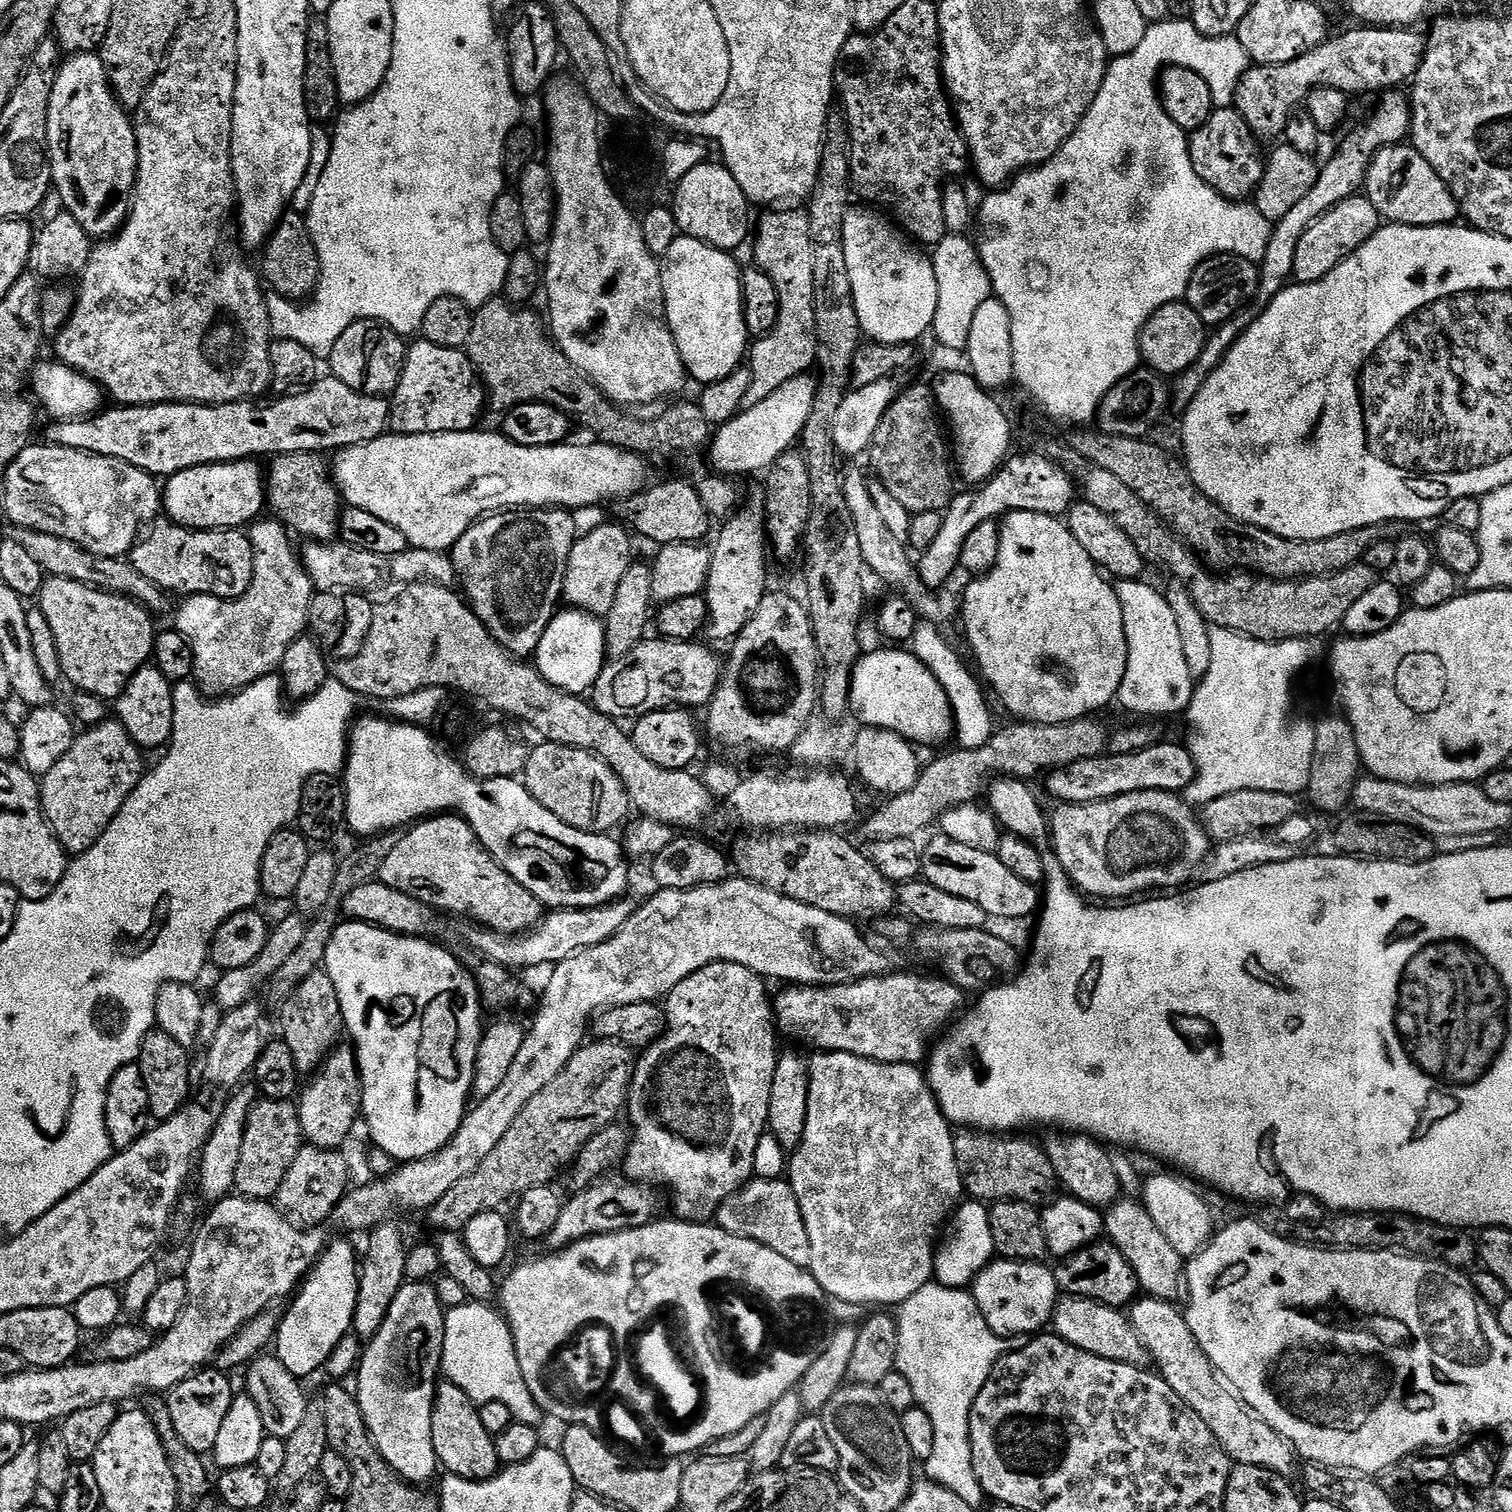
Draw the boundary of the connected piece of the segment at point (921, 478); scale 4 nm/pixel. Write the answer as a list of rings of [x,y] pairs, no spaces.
[[[916,384],[913,388],[905,387],[901,391],[890,410],[886,410],[882,422],[878,422],[878,430],[874,430],[866,460],[872,463],[876,471],[875,479],[880,480],[891,497],[900,502],[912,516],[947,512],[954,495],[954,460],[950,455],[945,429],[938,419],[936,393],[929,385],[927,388],[924,384]]]

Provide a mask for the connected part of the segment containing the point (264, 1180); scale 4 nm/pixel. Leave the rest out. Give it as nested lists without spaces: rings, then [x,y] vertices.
[[[257,1099],[248,1115],[242,1138],[235,1191],[250,1200],[271,1201],[282,1186],[282,1178],[286,1178],[286,1170],[290,1170],[294,1158],[298,1158],[298,1150],[305,1144],[300,1109],[292,1100]]]

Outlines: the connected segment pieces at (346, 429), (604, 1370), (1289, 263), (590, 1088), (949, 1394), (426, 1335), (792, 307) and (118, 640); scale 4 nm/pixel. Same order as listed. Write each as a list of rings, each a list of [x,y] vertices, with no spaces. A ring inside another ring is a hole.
[[[317,379],[303,390],[293,391],[296,392],[293,396],[280,396],[277,400],[257,398],[229,404],[129,404],[105,407],[94,416],[49,423],[43,439],[57,448],[114,458],[130,466],[138,466],[138,470],[149,472],[151,476],[167,478],[194,466],[227,464],[260,456],[271,458],[282,452],[332,454],[341,448],[376,440],[389,431],[390,404],[385,397],[367,396],[358,390],[350,390],[346,382],[327,379]]]
[[[669,1218],[669,1220],[660,1220],[657,1219],[655,1222],[651,1224],[647,1224],[646,1226],[642,1226],[641,1228],[628,1228],[624,1232],[615,1232],[614,1234],[602,1234],[601,1236],[591,1236],[590,1238],[586,1238],[585,1240],[580,1240],[577,1244],[572,1244],[569,1248],[562,1248],[556,1251],[553,1251],[552,1256],[540,1256],[537,1260],[528,1260],[525,1264],[520,1264],[516,1269],[513,1270],[512,1273],[509,1274],[505,1280],[502,1280],[502,1283],[498,1288],[498,1300],[501,1300],[504,1303],[504,1308],[502,1307],[502,1315],[505,1320],[508,1321],[508,1327],[512,1330],[512,1341],[514,1342],[514,1346],[516,1347],[516,1357],[518,1358],[518,1366],[522,1370],[522,1378],[526,1382],[526,1386],[530,1390],[530,1394],[536,1398],[537,1401],[549,1404],[549,1408],[546,1408],[546,1412],[548,1412],[552,1416],[556,1416],[561,1412],[564,1415],[564,1424],[571,1426],[573,1424],[577,1424],[578,1426],[586,1426],[586,1430],[590,1430],[597,1436],[598,1434],[598,1426],[608,1426],[612,1420],[616,1420],[616,1434],[618,1434],[618,1442],[622,1442],[624,1438],[628,1438],[628,1444],[635,1450],[637,1453],[644,1452],[648,1448],[648,1434],[656,1435],[656,1440],[660,1443],[661,1453],[664,1454],[684,1454],[680,1452],[696,1452],[699,1453],[703,1445],[709,1444],[710,1442],[714,1442],[718,1438],[722,1438],[726,1434],[734,1434],[734,1430],[742,1430],[742,1426],[746,1426],[746,1422],[754,1422],[754,1418],[758,1418],[759,1416],[763,1416],[764,1413],[770,1410],[770,1406],[774,1406],[774,1402],[778,1402],[778,1398],[782,1398],[782,1394],[786,1394],[787,1392],[793,1391],[799,1385],[800,1379],[806,1374],[806,1370],[810,1370],[810,1366],[812,1363],[818,1358],[818,1354],[824,1349],[824,1345],[830,1335],[830,1327],[828,1328],[828,1324],[824,1321],[824,1312],[822,1309],[816,1305],[816,1300],[825,1299],[826,1293],[822,1290],[822,1286],[820,1285],[815,1278],[813,1278],[811,1271],[805,1270],[803,1268],[799,1268],[798,1266],[794,1266],[794,1262],[789,1262],[787,1258],[782,1258],[782,1254],[777,1254],[774,1250],[770,1250],[766,1246],[762,1246],[758,1242],[754,1242],[750,1238],[738,1238],[734,1234],[730,1234],[726,1230],[722,1230],[719,1226],[713,1226],[711,1223],[705,1222],[702,1224],[693,1224],[686,1220],[678,1220],[675,1218]],[[632,1324],[648,1324],[648,1328],[656,1328],[656,1330],[672,1330],[672,1328],[676,1328],[676,1330],[680,1330],[680,1350],[684,1352],[684,1356],[686,1356],[686,1362],[682,1362],[682,1366],[686,1368],[686,1370],[645,1370],[643,1372],[640,1368],[640,1364],[638,1360],[632,1360],[632,1356],[638,1356],[638,1354],[646,1354],[648,1352],[648,1344],[642,1344],[642,1332],[638,1334],[640,1336],[640,1344],[624,1344],[622,1346],[622,1350],[620,1350],[620,1336],[624,1334],[624,1331],[628,1328],[632,1328]],[[670,1386],[692,1386],[694,1388],[694,1392],[696,1392],[696,1404],[694,1404],[694,1408],[688,1412],[688,1414],[660,1414],[660,1411],[654,1407],[648,1407],[644,1405],[638,1398],[638,1395],[641,1393],[642,1389],[650,1390],[652,1394],[654,1394],[654,1399],[661,1400],[670,1390]]]
[[[1388,90],[1379,97],[1380,105],[1372,112],[1372,117],[1365,124],[1360,124],[1340,145],[1336,148],[1336,153],[1322,164],[1318,174],[1318,182],[1297,204],[1290,209],[1290,214],[1286,214],[1282,219],[1275,221],[1270,242],[1266,246],[1266,254],[1258,261],[1260,270],[1260,284],[1256,289],[1253,306],[1245,306],[1231,316],[1226,323],[1219,325],[1216,332],[1207,337],[1202,346],[1202,354],[1198,354],[1198,362],[1186,370],[1182,370],[1179,376],[1175,377],[1172,389],[1171,411],[1183,414],[1188,411],[1189,406],[1194,402],[1194,398],[1202,390],[1206,378],[1214,374],[1214,370],[1226,358],[1226,354],[1238,342],[1238,338],[1248,329],[1251,324],[1260,316],[1261,310],[1273,300],[1278,293],[1289,283],[1294,266],[1294,250],[1298,248],[1298,242],[1302,234],[1315,220],[1322,218],[1326,210],[1330,210],[1346,198],[1357,195],[1361,191],[1364,179],[1368,173],[1370,162],[1374,154],[1378,154],[1380,148],[1385,148],[1391,144],[1403,144],[1409,139],[1412,126],[1412,109],[1407,95],[1403,96],[1403,91]]]
[[[593,1039],[581,1046],[574,1058],[570,1058],[566,1070],[562,1070],[562,1074],[558,1074],[554,1082],[548,1083],[539,1094],[530,1098],[530,1102],[526,1102],[526,1106],[522,1106],[522,1114],[514,1118],[514,1123],[510,1125],[510,1130],[506,1130],[502,1142],[494,1146],[493,1152],[478,1165],[478,1170],[450,1186],[450,1191],[442,1194],[434,1207],[427,1209],[426,1217],[433,1224],[433,1229],[436,1232],[463,1233],[464,1227],[474,1218],[478,1218],[478,1214],[503,1209],[502,1206],[508,1199],[511,1201],[531,1188],[551,1185],[552,1179],[560,1171],[561,1175],[576,1161],[576,1155],[586,1146],[586,1142],[590,1142],[590,1138],[621,1119],[628,1102],[633,1067],[633,1049],[627,1048],[618,1040]]]
[[[935,1282],[922,1286],[918,1294],[910,1294],[910,1298],[899,1305],[895,1317],[898,1326],[896,1371],[910,1382],[916,1407],[926,1410],[934,1426],[934,1450],[926,1461],[927,1479],[979,1509],[986,1497],[974,1474],[970,1410],[994,1366],[1010,1351],[1009,1341],[986,1326],[986,1318],[982,1318],[971,1291],[947,1288]]]
[[[405,1282],[386,1314],[386,1322],[382,1322],[382,1330],[378,1330],[378,1334],[363,1345],[358,1371],[354,1376],[354,1395],[360,1403],[360,1413],[372,1441],[376,1443],[376,1449],[401,1480],[417,1486],[427,1485],[427,1480],[438,1472],[436,1451],[432,1445],[432,1406],[437,1380],[442,1372],[445,1315],[446,1309],[431,1283]]]
[[[768,210],[760,220],[760,225],[755,225],[754,240],[756,236],[755,267],[761,268],[770,274],[770,282],[774,282],[774,290],[778,290],[778,322],[774,330],[765,336],[759,337],[751,345],[750,355],[747,357],[747,367],[751,368],[750,386],[746,395],[742,397],[742,409],[758,406],[758,402],[770,398],[778,386],[786,386],[796,376],[803,376],[809,371],[808,367],[816,364],[816,323],[814,322],[814,246],[810,234],[810,222],[807,211],[792,212],[796,210]]]
[[[53,576],[44,581],[38,597],[38,607],[42,614],[46,614],[50,630],[54,630],[54,642],[58,642],[58,658],[63,679],[68,679],[73,684],[73,689],[81,693],[98,696],[105,702],[115,701],[123,694],[131,676],[152,660],[152,647],[157,634],[157,629],[152,628],[153,617],[148,609],[127,596],[100,592],[82,582],[70,582],[66,578]]]

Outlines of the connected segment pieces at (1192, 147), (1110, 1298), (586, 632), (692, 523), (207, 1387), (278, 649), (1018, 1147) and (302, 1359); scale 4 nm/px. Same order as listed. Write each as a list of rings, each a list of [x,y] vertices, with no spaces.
[[[1217,107],[1201,128],[1191,133],[1188,142],[1188,160],[1194,162],[1194,170],[1202,182],[1209,184],[1218,194],[1233,202],[1251,197],[1260,185],[1264,173],[1265,157],[1260,156],[1256,145],[1257,133],[1253,125],[1244,119],[1235,107]]]
[[[1097,1242],[1078,1250],[1072,1256],[1065,1256],[1055,1265],[1057,1289],[1064,1296],[1077,1296],[1093,1300],[1117,1310],[1129,1307],[1141,1295],[1142,1289],[1130,1262],[1110,1242]]]
[[[573,608],[557,611],[534,653],[534,666],[544,680],[574,696],[584,696],[591,691],[607,660],[603,621],[588,612]]]
[[[664,480],[661,484],[654,484],[645,487],[642,492],[635,492],[633,496],[619,501],[615,507],[621,517],[617,517],[627,522],[637,537],[645,536],[646,539],[653,540],[656,546],[694,544],[703,541],[705,539],[703,536],[708,532],[710,517],[706,506],[702,506],[702,498],[698,498],[695,483],[687,484],[684,480]]]
[[[205,1366],[190,1378],[178,1382],[178,1386],[167,1393],[166,1403],[170,1410],[170,1419],[174,1422],[174,1430],[178,1430],[178,1438],[182,1438],[182,1442],[186,1442],[190,1450],[201,1454],[211,1454],[214,1450],[222,1421],[234,1399],[232,1380],[228,1376],[231,1375],[219,1367]]]
[[[275,518],[267,519],[253,523],[250,528],[254,578],[246,594],[236,600],[223,600],[217,596],[190,596],[176,612],[174,627],[182,634],[182,638],[186,638],[186,642],[190,642],[190,650],[194,654],[194,683],[209,698],[230,696],[273,675],[279,669],[282,658],[286,658],[286,650],[290,650],[292,643],[305,635],[308,628],[308,611],[314,595],[312,579],[304,569],[301,553],[292,545],[293,537],[289,529]]]
[[[975,1130],[961,1131],[955,1137],[954,1154],[958,1170],[965,1193],[971,1199],[981,1202],[1013,1200],[1040,1206],[1057,1191],[1056,1171],[1047,1151],[1041,1145],[1039,1148],[1028,1140],[1015,1140],[1016,1138],[1012,1134],[985,1134]]]
[[[336,1240],[325,1247],[320,1259],[316,1261],[312,1271],[304,1277],[298,1291],[291,1297],[292,1305],[288,1313],[278,1320],[278,1327],[274,1337],[274,1354],[290,1370],[290,1374],[307,1378],[316,1371],[323,1369],[328,1363],[330,1354],[342,1342],[342,1338],[352,1332],[352,1319],[354,1318],[354,1306],[358,1298],[358,1252],[351,1248],[344,1240]]]

